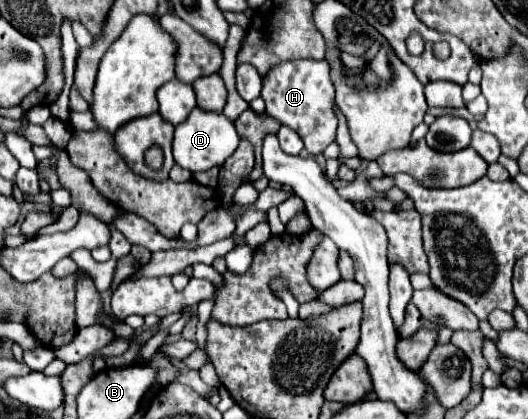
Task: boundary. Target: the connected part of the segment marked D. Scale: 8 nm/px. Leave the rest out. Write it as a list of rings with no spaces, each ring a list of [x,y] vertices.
[[[194,108],[190,112],[190,116],[186,118],[186,122],[176,126],[172,152],[174,152],[174,160],[176,160],[178,166],[196,174],[196,172],[206,172],[214,166],[222,166],[224,160],[234,154],[238,144],[240,144],[240,138],[234,130],[232,120],[228,120],[222,112],[220,114],[210,114],[210,112],[202,112],[198,108]]]

